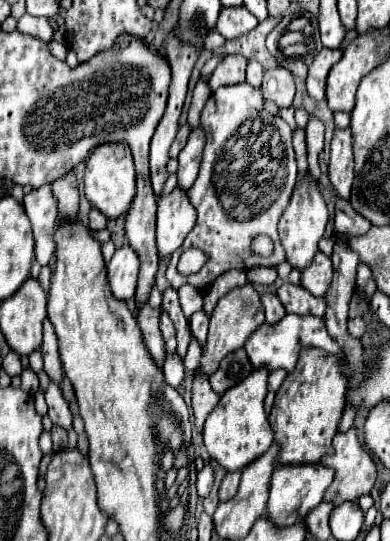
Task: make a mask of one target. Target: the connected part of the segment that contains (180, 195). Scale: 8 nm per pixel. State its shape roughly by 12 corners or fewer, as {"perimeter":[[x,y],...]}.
{"perimeter":[[175,188],[157,202],[159,258],[181,248],[195,208]]}

